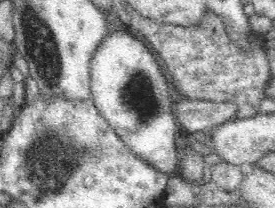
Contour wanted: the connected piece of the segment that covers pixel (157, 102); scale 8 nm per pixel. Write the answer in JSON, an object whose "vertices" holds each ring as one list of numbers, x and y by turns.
{"vertices":[[121,26,110,27,110,32,105,36,92,59,91,83,94,106,111,129,120,136,124,145,132,150,135,156,159,172,164,172,169,178,179,176,178,169,182,157,181,151,175,146,175,133,180,128,175,123,174,106,171,104,172,86,168,78,163,76,153,54,139,40,139,37,127,32]]}

